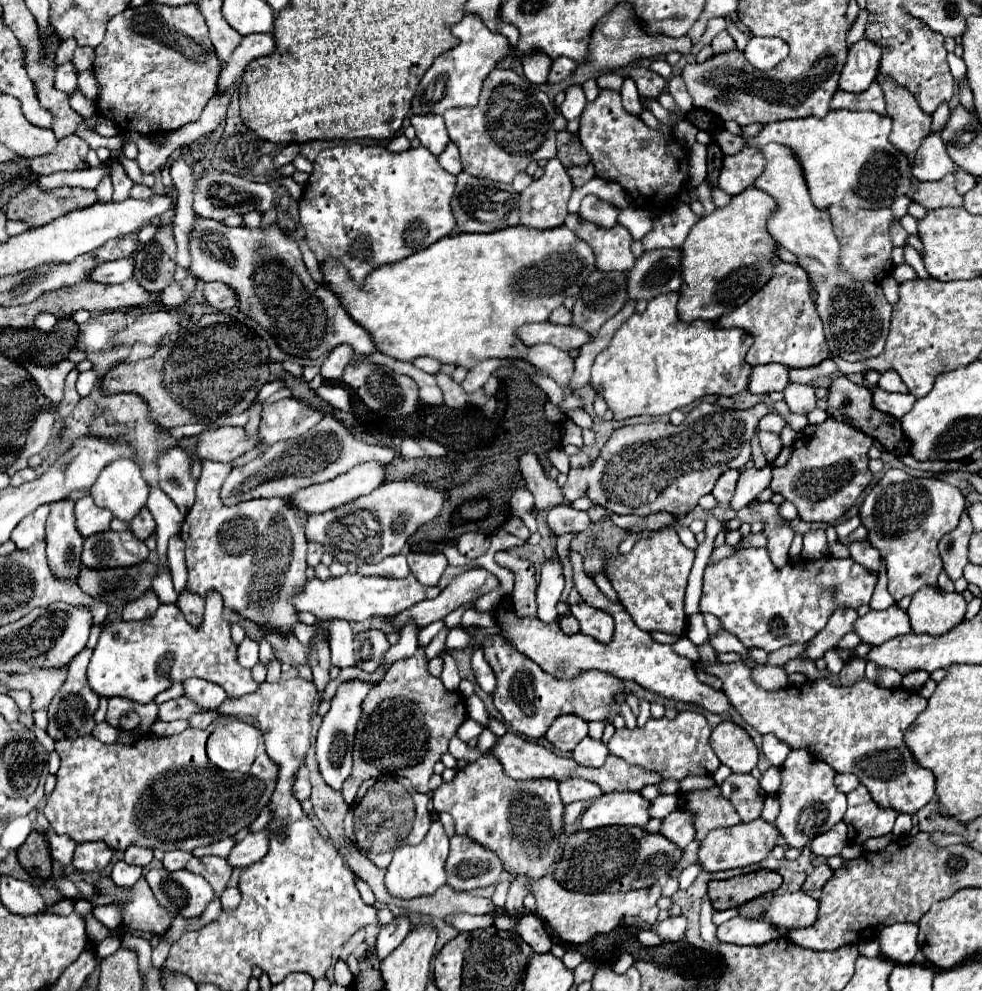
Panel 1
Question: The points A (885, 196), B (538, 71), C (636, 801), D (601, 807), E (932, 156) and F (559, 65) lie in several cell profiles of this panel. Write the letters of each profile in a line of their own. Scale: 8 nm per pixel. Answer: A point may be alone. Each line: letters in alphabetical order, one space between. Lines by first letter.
A
B
C D
E
F

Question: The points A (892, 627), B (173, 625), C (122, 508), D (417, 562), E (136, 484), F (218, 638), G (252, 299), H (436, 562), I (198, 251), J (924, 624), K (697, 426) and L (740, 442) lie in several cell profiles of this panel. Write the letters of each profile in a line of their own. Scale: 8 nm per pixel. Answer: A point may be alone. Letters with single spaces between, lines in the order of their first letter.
A
B F
C E
D H
G I
J
K L

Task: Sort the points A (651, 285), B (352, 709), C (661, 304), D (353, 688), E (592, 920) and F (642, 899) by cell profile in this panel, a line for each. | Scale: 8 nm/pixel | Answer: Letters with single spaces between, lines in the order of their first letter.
A
B D
C
E F

